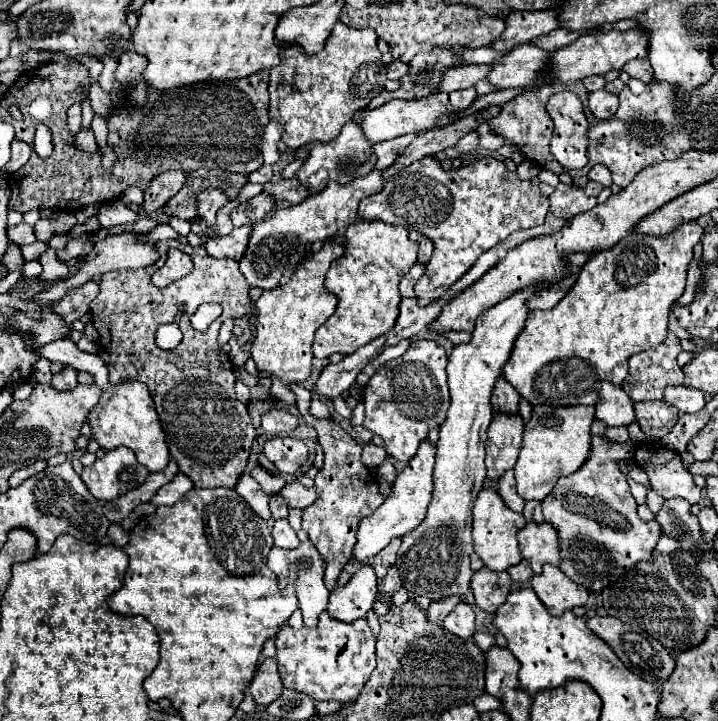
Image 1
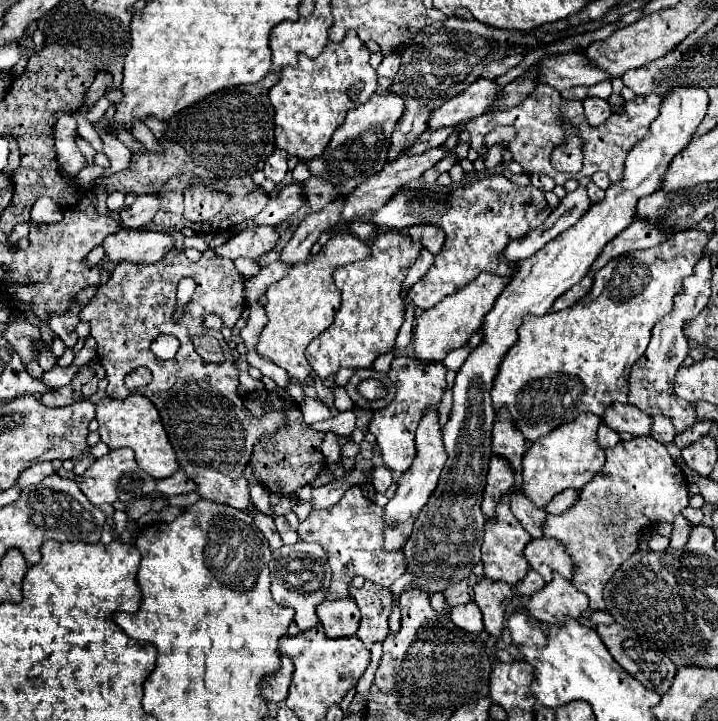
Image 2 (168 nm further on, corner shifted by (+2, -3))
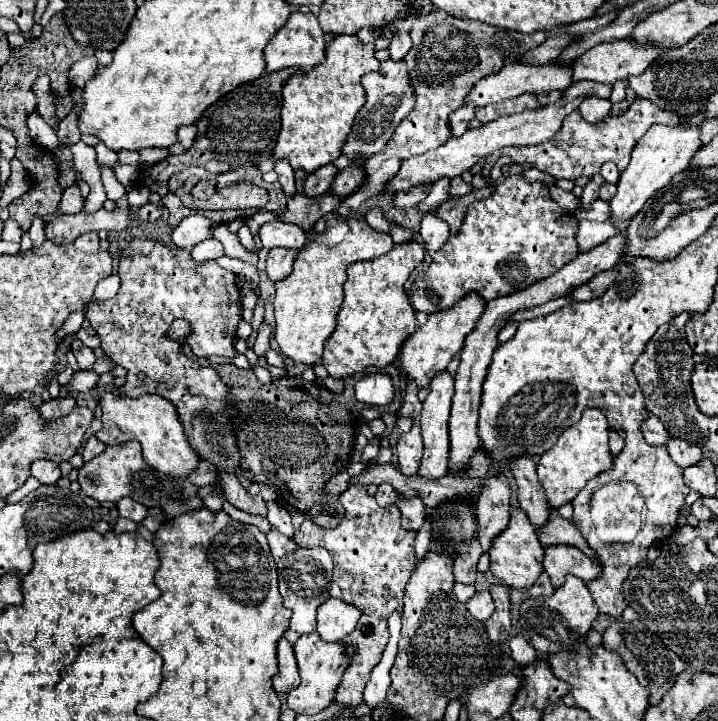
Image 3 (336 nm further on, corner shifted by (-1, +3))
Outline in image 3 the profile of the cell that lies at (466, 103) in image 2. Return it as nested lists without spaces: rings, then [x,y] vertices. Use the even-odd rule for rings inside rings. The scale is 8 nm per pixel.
[[[510,63],[510,65],[502,67],[498,73],[492,73],[490,77],[482,77],[482,81],[478,81],[478,85],[474,85],[474,89],[468,93],[466,103],[472,103],[478,109],[478,107],[486,107],[486,105],[492,105],[492,103],[512,99],[512,97],[522,95],[522,93],[546,93],[546,91],[552,91],[552,89],[564,91],[566,87],[570,87],[570,83],[572,83],[572,73],[570,73],[568,65],[558,67],[558,65],[550,63],[550,65],[532,67],[532,65]]]

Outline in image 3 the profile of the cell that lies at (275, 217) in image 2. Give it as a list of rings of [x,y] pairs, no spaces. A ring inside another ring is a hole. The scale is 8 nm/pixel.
[[[324,165],[322,169],[316,169],[314,173],[310,173],[304,181],[304,195],[306,197],[320,197],[322,193],[326,193],[330,189],[330,183],[336,175],[336,167],[334,165]]]

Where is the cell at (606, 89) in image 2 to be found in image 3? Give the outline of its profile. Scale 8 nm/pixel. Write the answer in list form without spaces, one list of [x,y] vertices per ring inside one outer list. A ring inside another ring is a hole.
[[[576,81],[572,83],[566,91],[564,91],[564,97],[552,105],[546,105],[544,109],[536,109],[536,111],[522,111],[518,115],[510,115],[510,117],[502,117],[502,119],[496,119],[492,123],[486,123],[478,129],[468,129],[462,137],[454,139],[450,137],[444,145],[440,145],[438,149],[430,151],[430,153],[424,153],[424,155],[414,155],[406,161],[402,161],[400,165],[400,171],[386,183],[386,189],[384,193],[388,195],[394,195],[398,191],[406,191],[414,185],[420,185],[424,181],[436,181],[440,177],[456,177],[456,175],[462,175],[466,169],[470,169],[478,159],[482,157],[488,157],[490,153],[506,147],[506,145],[538,145],[538,143],[544,143],[548,139],[554,137],[554,133],[560,129],[562,125],[562,119],[578,109],[580,101],[584,101],[586,97],[590,95],[596,95],[596,97],[604,97],[608,99],[612,93],[612,85],[604,85],[604,83],[594,83],[594,81]]]

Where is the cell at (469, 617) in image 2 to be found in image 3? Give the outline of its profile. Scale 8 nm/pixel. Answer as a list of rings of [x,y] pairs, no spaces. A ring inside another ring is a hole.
[[[478,591],[478,593],[466,603],[466,609],[468,609],[468,613],[470,613],[474,619],[478,619],[478,621],[484,623],[484,621],[492,615],[492,611],[494,611],[494,601],[492,601],[492,597],[490,597],[488,591]]]

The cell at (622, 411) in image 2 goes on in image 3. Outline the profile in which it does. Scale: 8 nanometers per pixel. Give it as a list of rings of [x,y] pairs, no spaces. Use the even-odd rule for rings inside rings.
[[[646,411],[648,417],[642,423],[642,435],[650,445],[664,445],[668,441],[668,431],[662,425],[662,421],[658,421],[658,417],[654,417],[654,413]]]

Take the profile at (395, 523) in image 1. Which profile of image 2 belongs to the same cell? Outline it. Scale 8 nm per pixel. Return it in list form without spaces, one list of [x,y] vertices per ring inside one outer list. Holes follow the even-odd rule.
[[[435,405],[425,409],[425,415],[417,425],[415,443],[417,443],[417,457],[415,457],[413,465],[409,467],[409,471],[401,475],[401,479],[397,483],[397,493],[385,507],[385,523],[403,523],[409,517],[417,517],[419,509],[427,503],[427,499],[431,497],[431,493],[437,487],[441,469],[447,461],[447,453],[445,453],[445,447],[443,447],[443,433],[441,433],[441,425],[439,425],[439,409]]]

